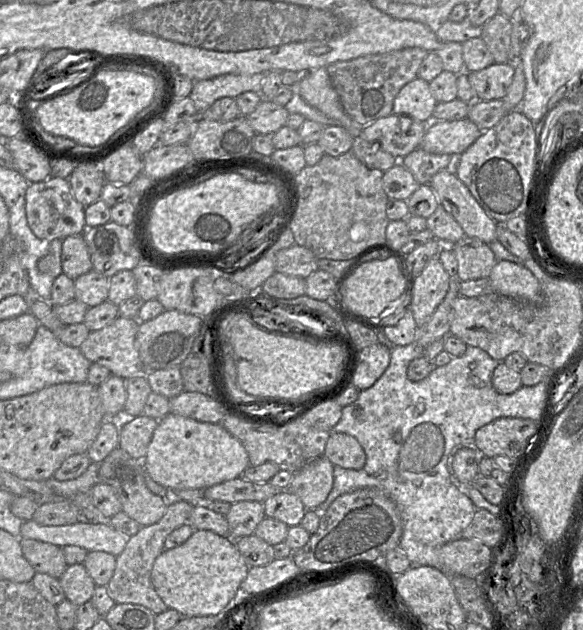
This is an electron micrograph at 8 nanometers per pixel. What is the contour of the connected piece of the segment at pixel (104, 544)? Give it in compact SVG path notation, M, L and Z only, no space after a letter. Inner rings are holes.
M34 520L22 523L21 537L55 544L60 548L79 546L89 551L104 551L118 556L125 548L128 537L108 522L76 522L61 526L45 526Z

